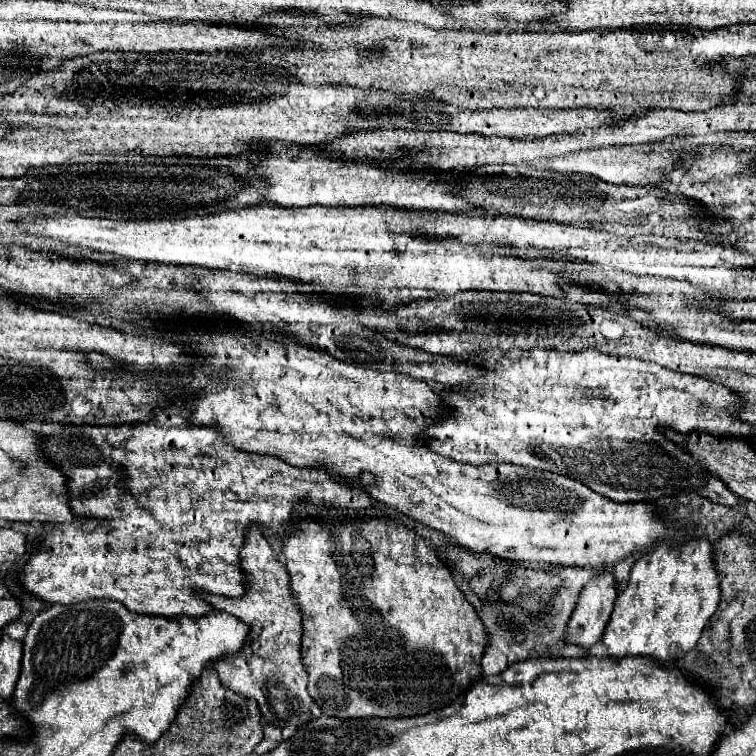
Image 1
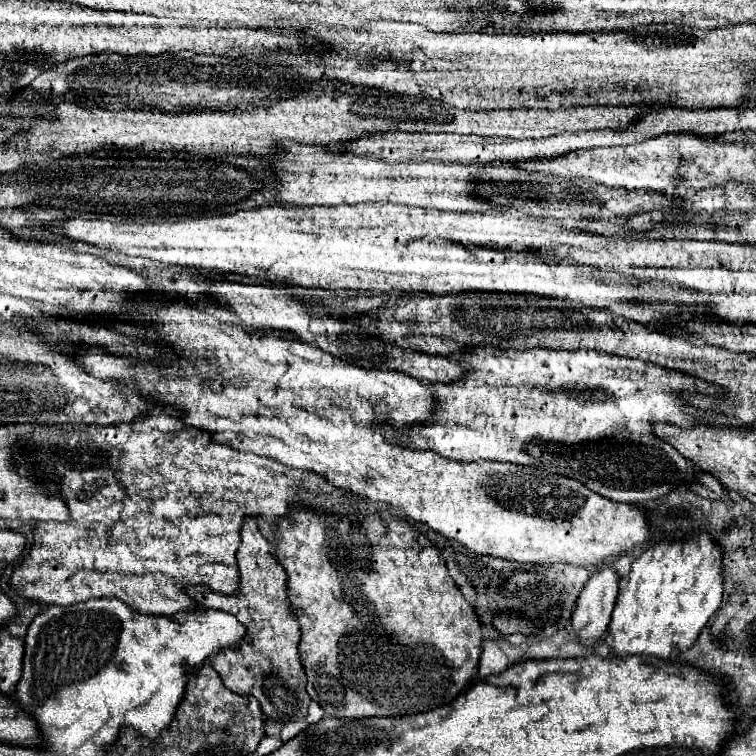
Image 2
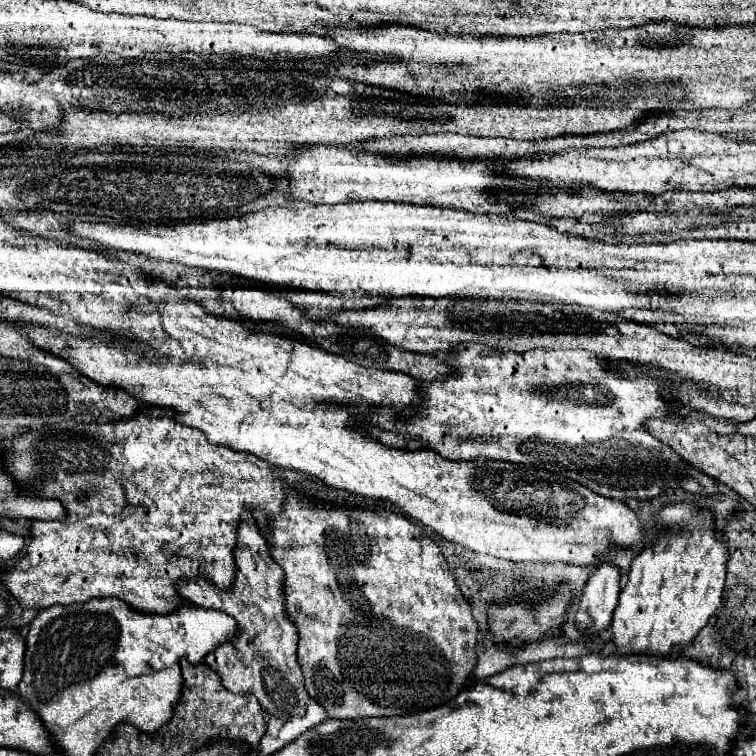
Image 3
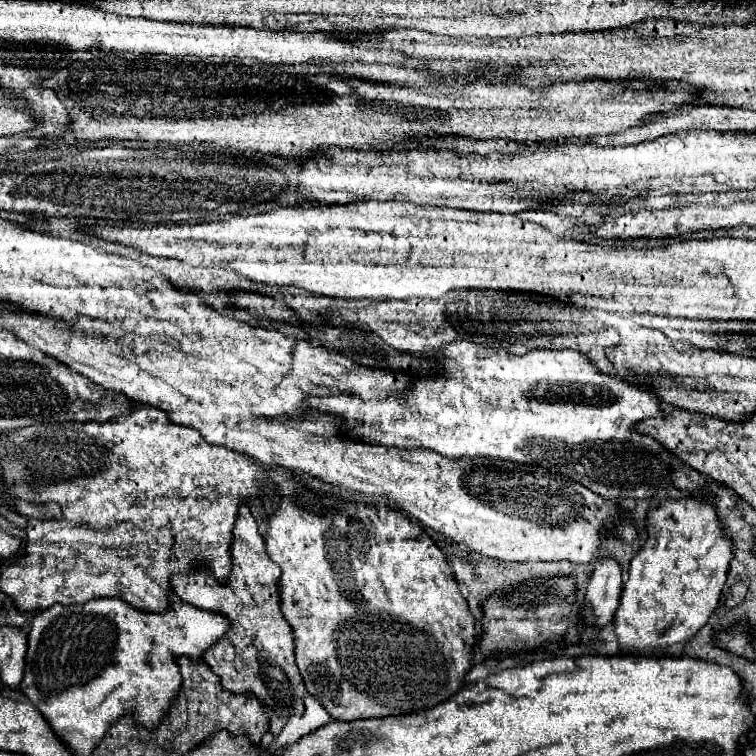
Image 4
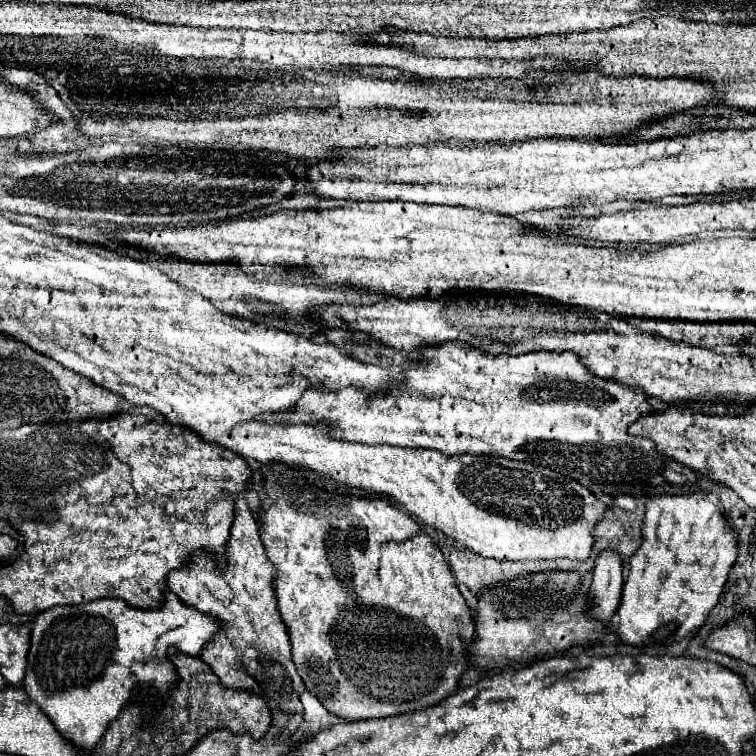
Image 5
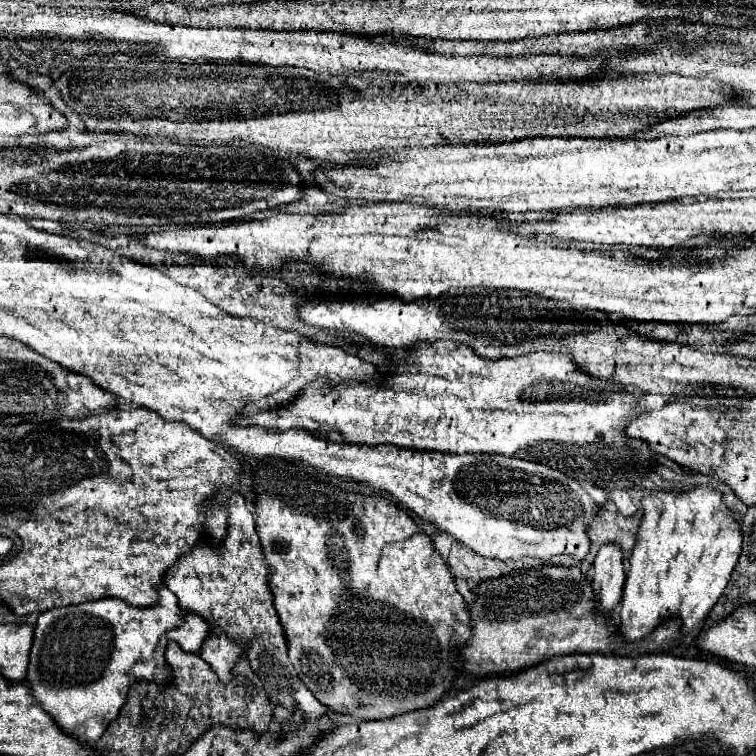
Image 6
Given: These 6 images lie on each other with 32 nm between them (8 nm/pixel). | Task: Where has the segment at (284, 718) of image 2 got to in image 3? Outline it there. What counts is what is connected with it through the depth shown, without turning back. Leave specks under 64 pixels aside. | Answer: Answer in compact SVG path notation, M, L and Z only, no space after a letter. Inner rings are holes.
M244 512L244 520L240 522L234 590L220 592L218 588L212 588L212 584L200 580L200 584L180 584L180 592L200 608L222 610L236 618L242 630L240 636L204 658L230 692L254 694L266 714L284 722L292 716L306 714L306 702L310 696L304 688L304 674L296 654L298 628L288 618L284 604L284 570L272 560L268 542L260 534L250 512Z

